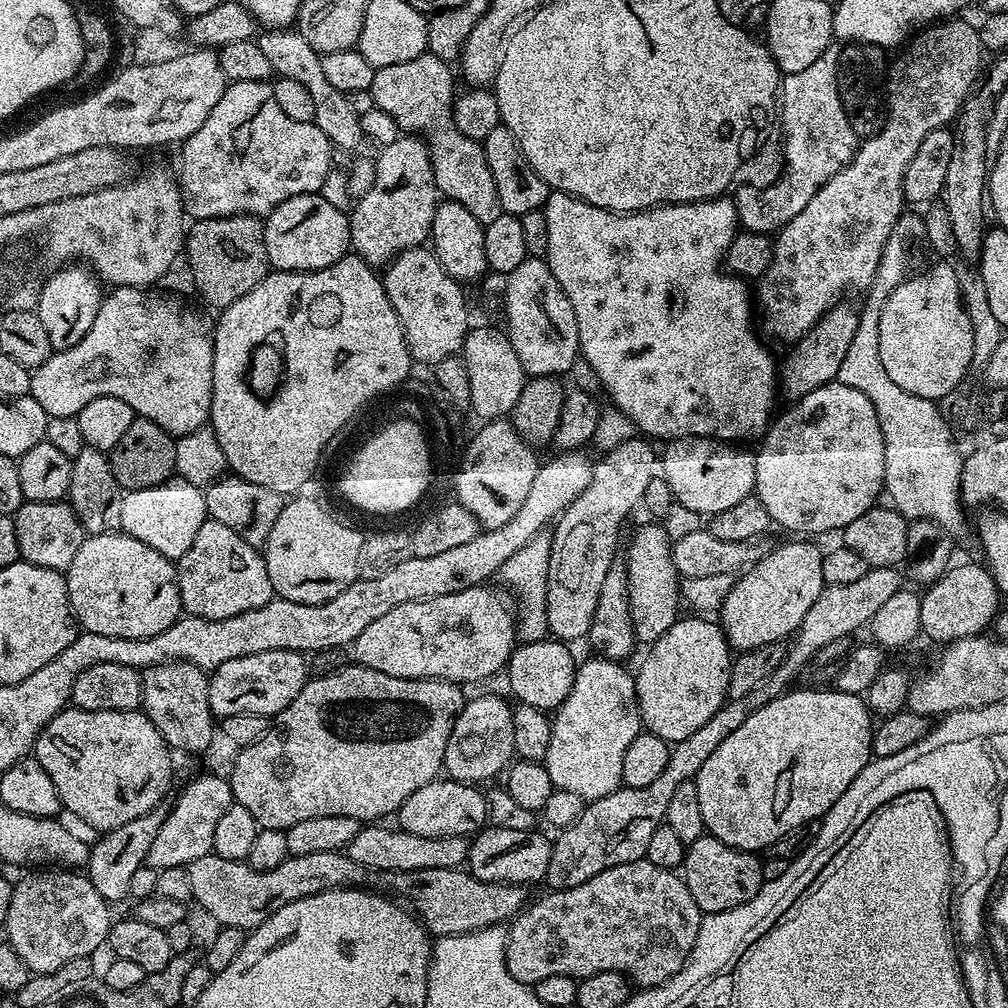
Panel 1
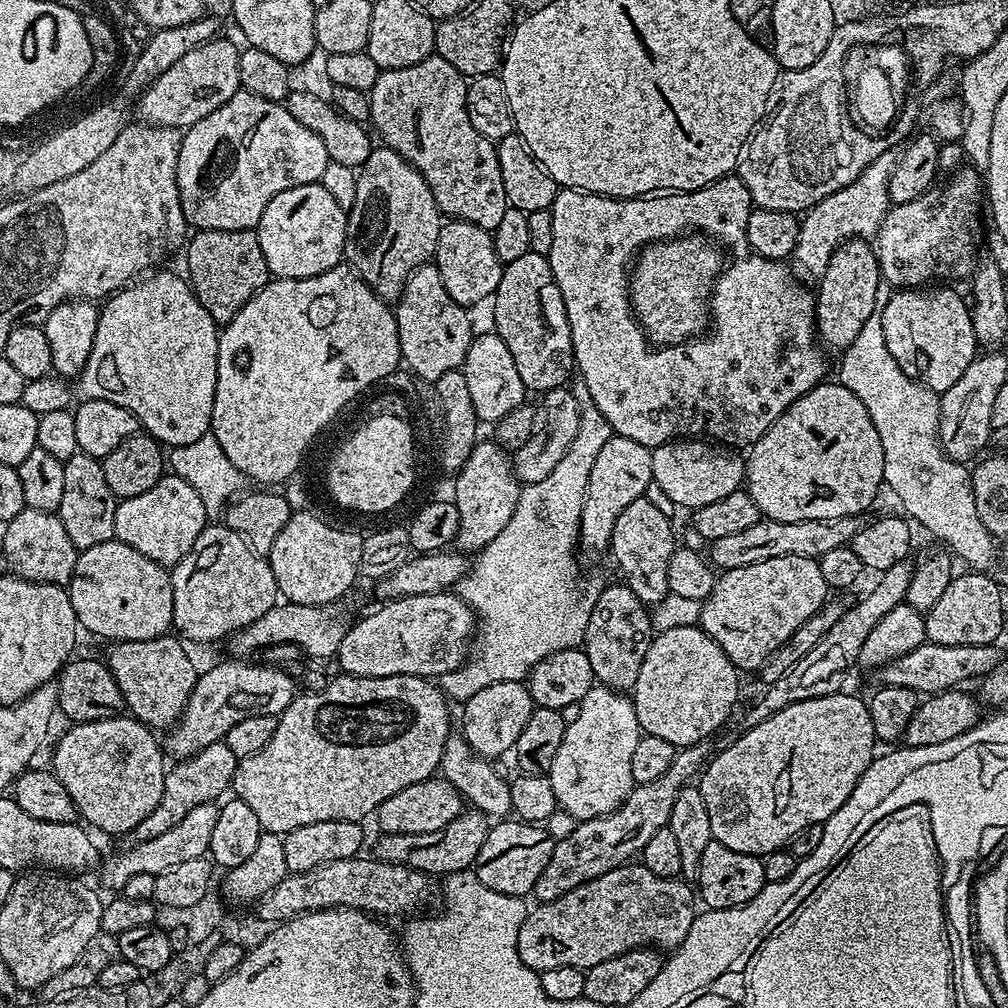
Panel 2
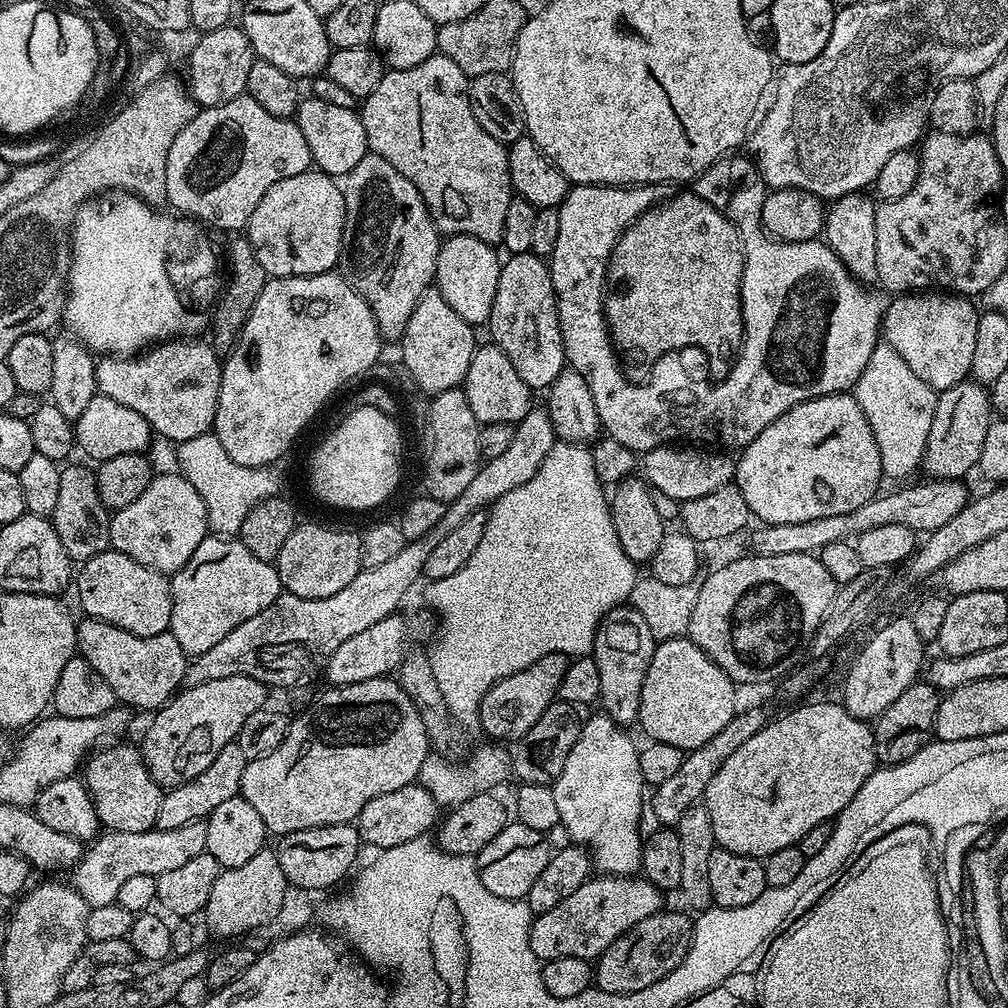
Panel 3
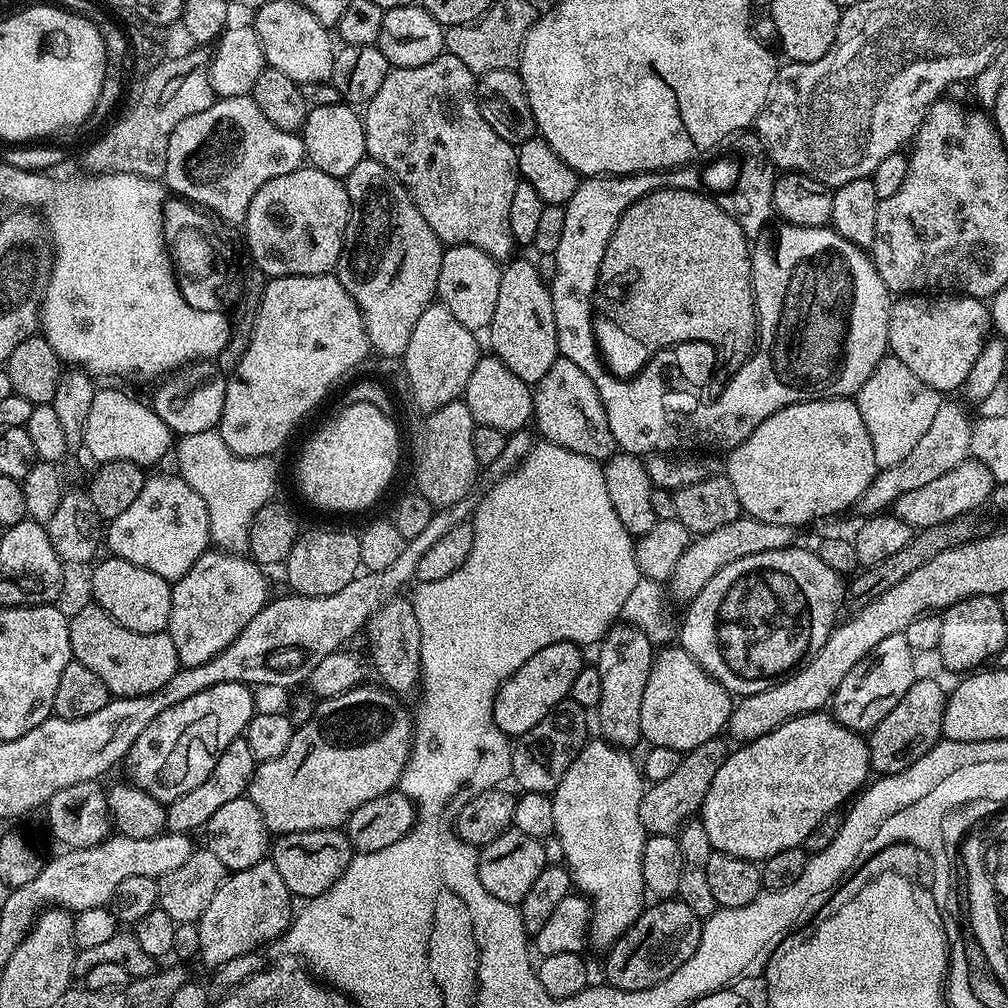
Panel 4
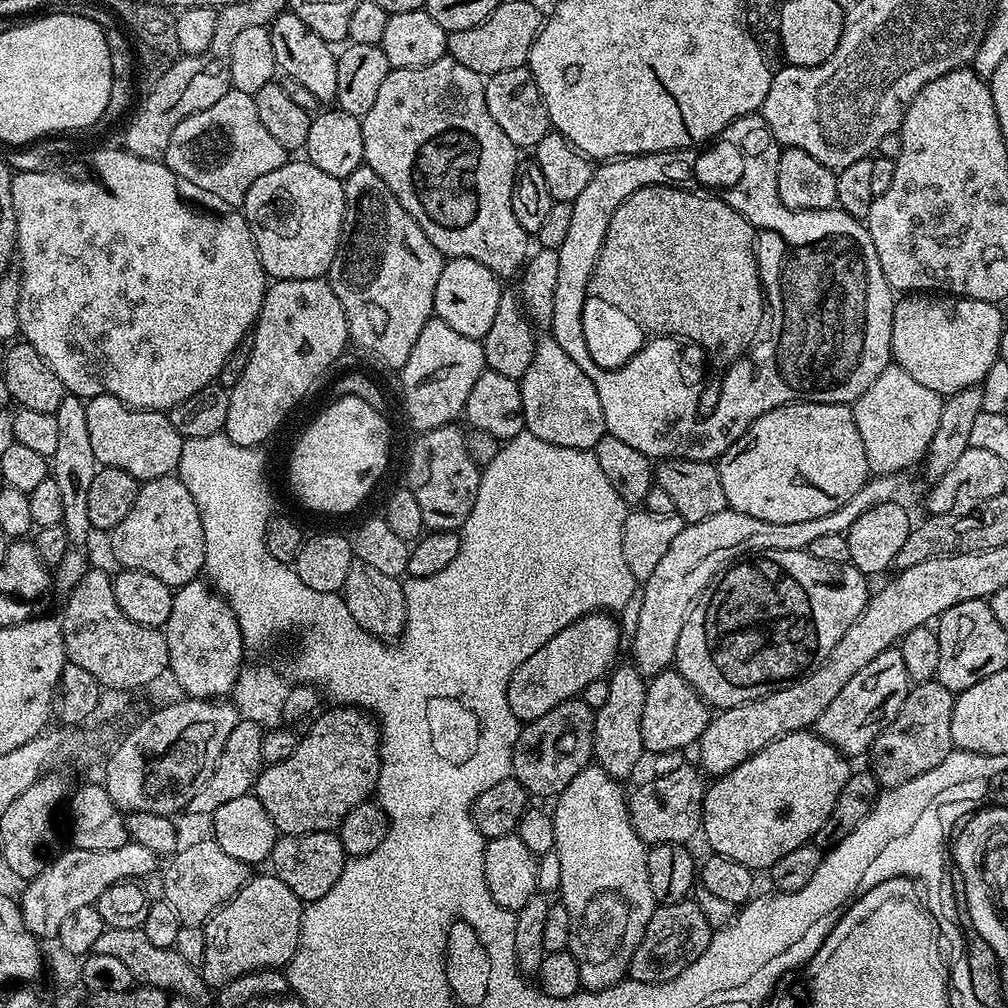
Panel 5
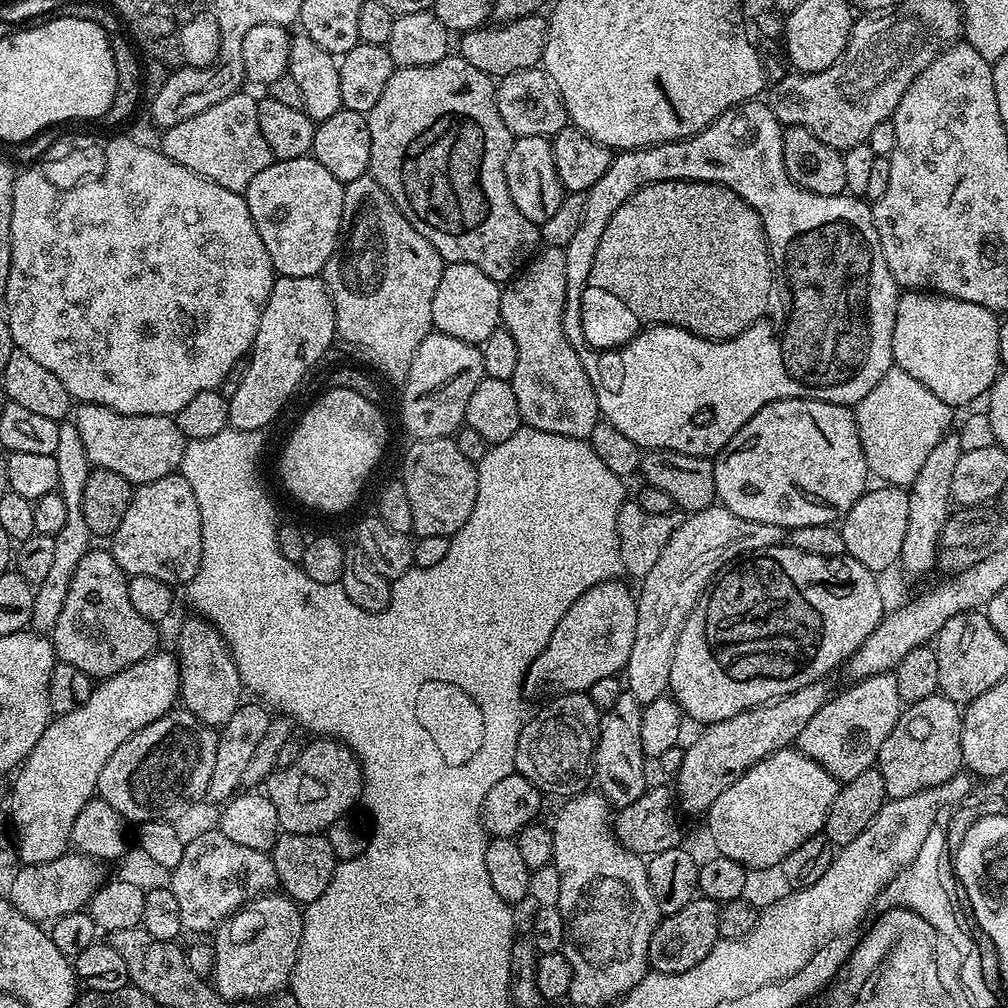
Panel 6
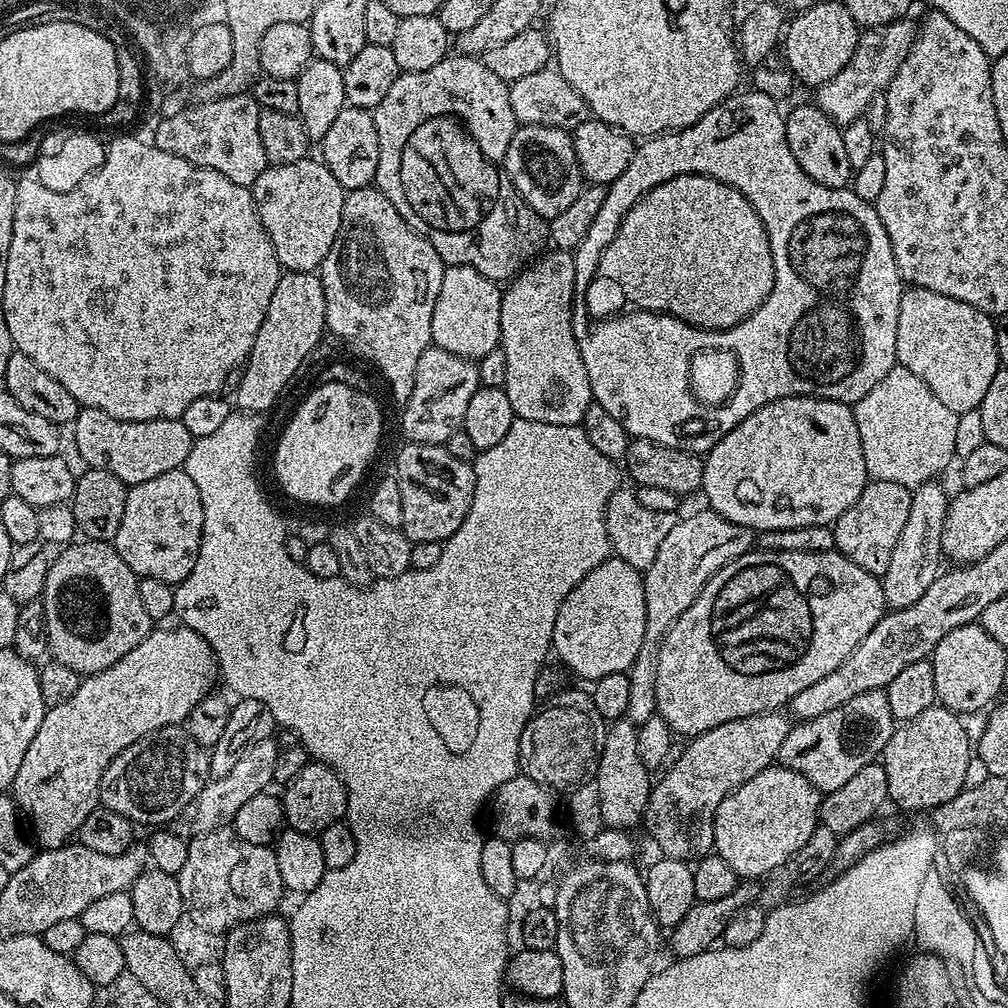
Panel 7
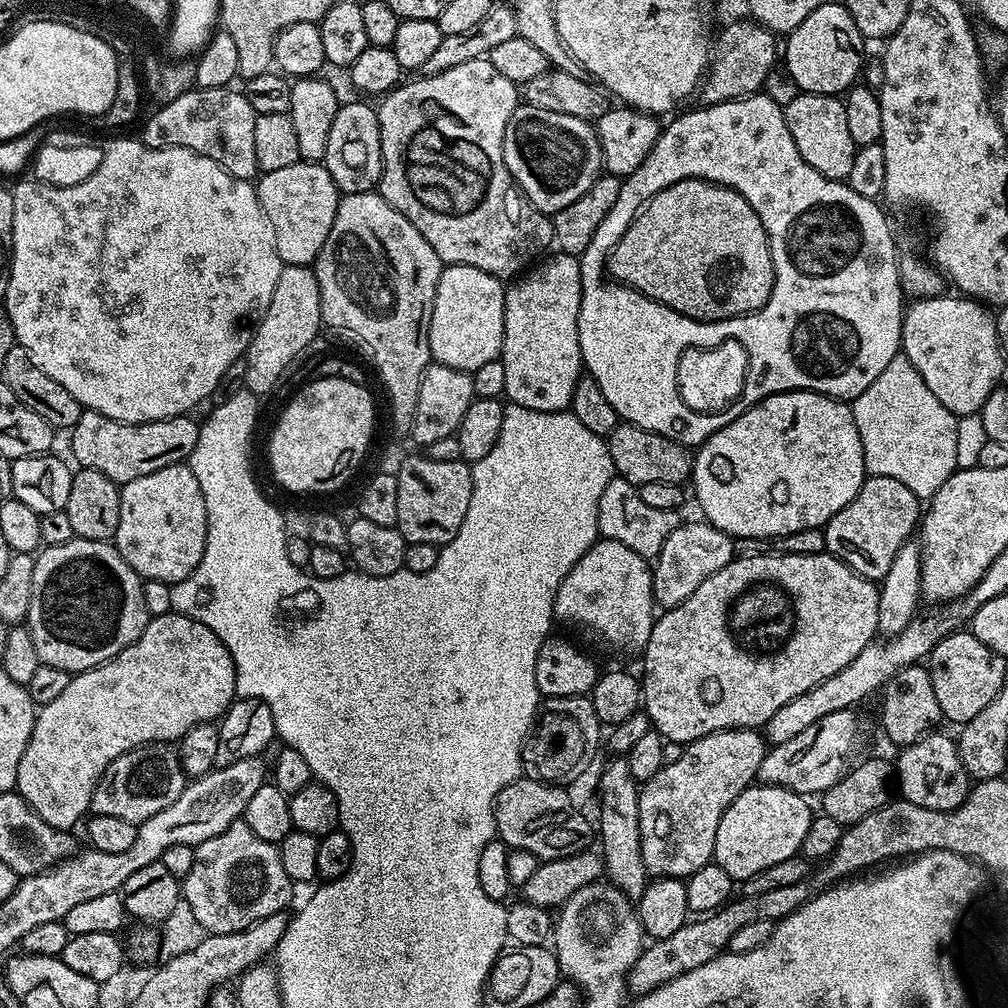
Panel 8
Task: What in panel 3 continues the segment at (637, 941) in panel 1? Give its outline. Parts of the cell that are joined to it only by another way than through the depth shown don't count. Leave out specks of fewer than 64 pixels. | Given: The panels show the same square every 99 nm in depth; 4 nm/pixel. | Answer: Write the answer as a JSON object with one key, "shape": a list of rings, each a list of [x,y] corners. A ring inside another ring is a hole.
{"shape":[[[596,874],[584,881],[574,894],[569,894],[554,906],[554,910],[539,913],[528,932],[530,950],[541,960],[582,958],[595,961],[624,933],[638,926],[665,907],[665,893],[639,875],[610,876]]]}

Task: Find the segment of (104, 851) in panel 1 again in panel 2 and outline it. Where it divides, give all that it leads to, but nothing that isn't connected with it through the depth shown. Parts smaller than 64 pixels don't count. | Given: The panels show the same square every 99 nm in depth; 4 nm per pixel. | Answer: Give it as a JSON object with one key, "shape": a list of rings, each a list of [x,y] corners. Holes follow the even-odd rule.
{"shape":[[[222,742],[206,746],[193,756],[177,759],[176,765],[173,768],[171,765],[165,771],[162,798],[158,798],[158,806],[154,806],[154,810],[150,810],[150,814],[146,814],[142,822],[138,822],[135,839],[141,841],[158,838],[158,834],[166,834],[170,826],[178,826],[178,822],[182,822],[182,818],[186,818],[186,814],[194,810],[194,806],[219,801],[232,787],[237,759],[234,750],[230,750],[230,746]]]}

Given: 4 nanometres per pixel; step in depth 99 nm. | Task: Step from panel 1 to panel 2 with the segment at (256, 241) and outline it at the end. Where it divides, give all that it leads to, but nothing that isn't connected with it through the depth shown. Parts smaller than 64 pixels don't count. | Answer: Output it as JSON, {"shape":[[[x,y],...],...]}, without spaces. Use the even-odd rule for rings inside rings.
{"shape":[[[196,230],[191,233],[186,244],[188,252],[187,279],[192,286],[192,293],[206,306],[206,314],[214,318],[217,326],[223,326],[268,285],[270,273],[266,266],[266,254],[258,242],[255,231],[246,230]]]}

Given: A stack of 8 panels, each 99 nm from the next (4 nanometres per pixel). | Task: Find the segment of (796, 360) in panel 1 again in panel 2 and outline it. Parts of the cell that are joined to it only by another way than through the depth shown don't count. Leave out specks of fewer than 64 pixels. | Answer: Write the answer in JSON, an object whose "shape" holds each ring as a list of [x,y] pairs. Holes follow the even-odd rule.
{"shape":[[[867,239],[847,240],[840,245],[823,276],[819,277],[820,292],[815,295],[818,340],[825,349],[845,350],[854,342],[866,318],[874,311],[874,298],[881,283],[880,263],[876,261],[873,245]]]}

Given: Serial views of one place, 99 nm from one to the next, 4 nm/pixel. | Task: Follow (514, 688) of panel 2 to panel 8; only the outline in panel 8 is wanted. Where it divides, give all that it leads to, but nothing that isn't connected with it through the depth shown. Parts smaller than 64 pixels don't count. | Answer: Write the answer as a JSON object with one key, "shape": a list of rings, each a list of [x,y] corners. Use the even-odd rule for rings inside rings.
{"shape":[[[603,538],[578,558],[578,562],[562,578],[552,607],[557,621],[565,620],[612,648],[639,653],[650,638],[654,623],[652,568],[645,557],[634,554],[630,546]]]}

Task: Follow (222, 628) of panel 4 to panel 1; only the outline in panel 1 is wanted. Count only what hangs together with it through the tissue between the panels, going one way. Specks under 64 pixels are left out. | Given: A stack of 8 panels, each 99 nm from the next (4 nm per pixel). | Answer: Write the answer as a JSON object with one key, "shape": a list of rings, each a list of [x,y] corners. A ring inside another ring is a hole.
{"shape":[[[207,519],[194,538],[194,546],[186,550],[176,570],[180,584],[180,607],[189,616],[203,620],[234,618],[234,614],[246,614],[246,610],[258,610],[274,599],[270,574],[266,574],[264,557],[251,548],[230,526]]]}

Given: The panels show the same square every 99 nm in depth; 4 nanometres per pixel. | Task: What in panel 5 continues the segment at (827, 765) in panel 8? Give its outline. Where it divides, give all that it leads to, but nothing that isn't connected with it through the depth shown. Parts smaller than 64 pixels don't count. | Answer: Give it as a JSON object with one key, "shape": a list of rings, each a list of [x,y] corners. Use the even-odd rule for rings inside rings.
{"shape":[[[891,648],[883,651],[866,667],[858,670],[858,674],[854,674],[854,678],[850,678],[850,682],[842,686],[834,702],[830,702],[830,706],[822,710],[814,725],[816,735],[829,740],[838,751],[849,758],[860,756],[863,752],[865,755],[878,734],[897,716],[911,684],[900,650]]]}

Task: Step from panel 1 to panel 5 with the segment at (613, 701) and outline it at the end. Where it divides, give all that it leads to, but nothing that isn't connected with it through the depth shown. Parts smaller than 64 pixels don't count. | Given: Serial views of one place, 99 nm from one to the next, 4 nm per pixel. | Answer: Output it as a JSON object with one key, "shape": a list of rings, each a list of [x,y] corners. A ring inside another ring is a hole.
{"shape":[[[599,766],[583,768],[555,797],[556,809],[550,815],[554,822],[555,851],[561,862],[559,903],[570,914],[570,938],[567,951],[578,962],[580,983],[585,989],[609,988],[629,975],[632,955],[642,942],[647,923],[658,907],[650,890],[648,848],[637,834],[628,816],[629,797],[624,796],[621,781]]]}

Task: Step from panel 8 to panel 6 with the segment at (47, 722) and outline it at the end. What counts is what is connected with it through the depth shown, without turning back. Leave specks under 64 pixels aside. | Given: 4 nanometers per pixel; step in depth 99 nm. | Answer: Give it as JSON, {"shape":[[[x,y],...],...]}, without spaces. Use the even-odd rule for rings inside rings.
{"shape":[[[157,650],[142,662],[101,679],[78,710],[56,716],[46,726],[38,746],[30,750],[15,773],[10,828],[21,865],[54,862],[69,851],[74,818],[97,795],[98,774],[110,754],[138,730],[177,707],[180,695],[180,662],[171,651]]]}

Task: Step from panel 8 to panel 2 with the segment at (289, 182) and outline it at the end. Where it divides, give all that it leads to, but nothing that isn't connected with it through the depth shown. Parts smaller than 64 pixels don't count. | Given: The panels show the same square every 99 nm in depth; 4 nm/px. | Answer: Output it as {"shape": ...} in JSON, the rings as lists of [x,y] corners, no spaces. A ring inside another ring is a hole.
{"shape":[[[317,182],[282,190],[282,194],[274,194],[270,206],[262,210],[262,218],[254,231],[273,277],[282,280],[310,278],[344,260],[348,213],[326,185]]]}

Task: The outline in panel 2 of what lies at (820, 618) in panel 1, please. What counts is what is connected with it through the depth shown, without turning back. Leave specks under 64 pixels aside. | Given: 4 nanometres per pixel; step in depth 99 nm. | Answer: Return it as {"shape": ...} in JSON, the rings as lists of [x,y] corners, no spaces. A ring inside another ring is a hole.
{"shape":[[[702,743],[679,749],[674,762],[670,762],[670,770],[658,777],[658,782],[635,785],[632,793],[611,814],[579,821],[572,834],[557,840],[550,854],[550,862],[546,862],[546,870],[542,870],[538,877],[534,889],[535,899],[543,902],[562,898],[562,894],[570,894],[570,890],[582,886],[587,880],[629,863],[658,829],[668,827],[670,810],[674,810],[674,798],[681,788],[697,779],[701,768],[710,758],[708,747],[707,743]]]}

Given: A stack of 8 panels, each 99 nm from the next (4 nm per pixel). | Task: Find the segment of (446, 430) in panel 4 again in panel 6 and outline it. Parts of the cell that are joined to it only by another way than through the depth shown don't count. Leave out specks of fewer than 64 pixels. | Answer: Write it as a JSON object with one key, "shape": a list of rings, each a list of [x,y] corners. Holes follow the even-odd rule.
{"shape":[[[443,436],[433,440],[416,440],[413,448],[404,456],[402,479],[406,486],[406,498],[410,498],[412,532],[422,536],[455,536],[470,518],[478,494],[476,464],[458,454],[455,439]]]}

